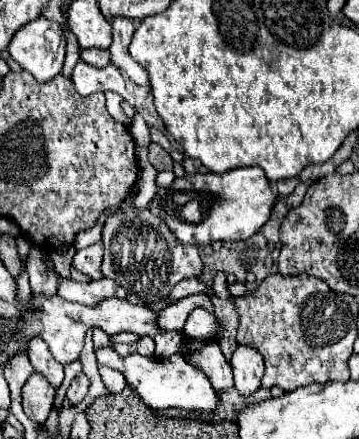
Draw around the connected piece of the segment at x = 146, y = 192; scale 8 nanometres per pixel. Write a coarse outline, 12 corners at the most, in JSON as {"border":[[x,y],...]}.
{"border":[[136,146],[140,192],[134,206],[144,210],[156,194],[158,172],[148,162],[148,148]]}

